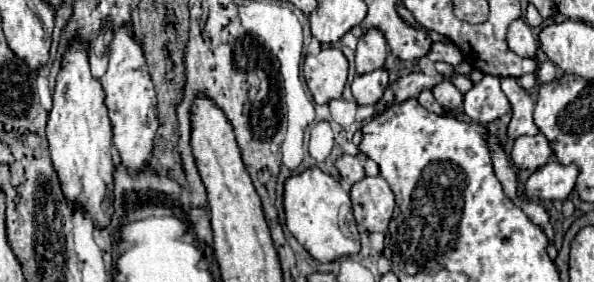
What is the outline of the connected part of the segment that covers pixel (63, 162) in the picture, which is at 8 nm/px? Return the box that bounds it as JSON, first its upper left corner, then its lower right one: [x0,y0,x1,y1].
[46,41,114,227]

